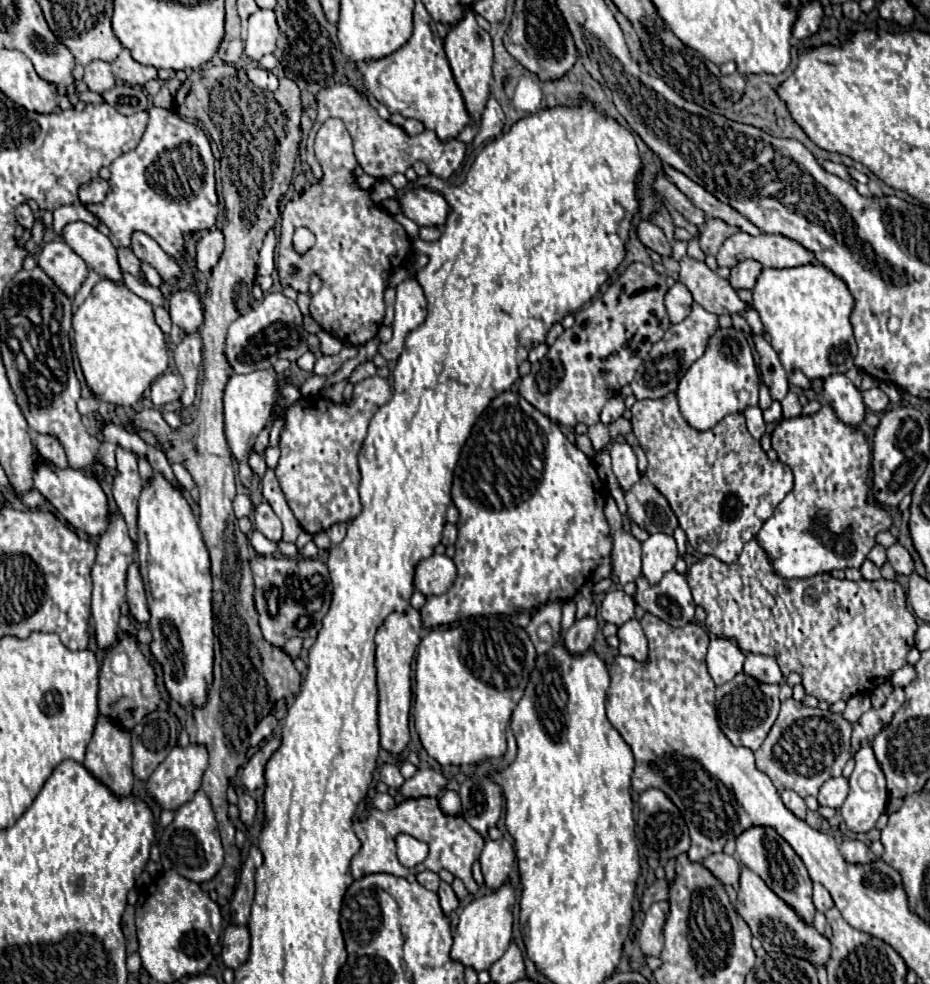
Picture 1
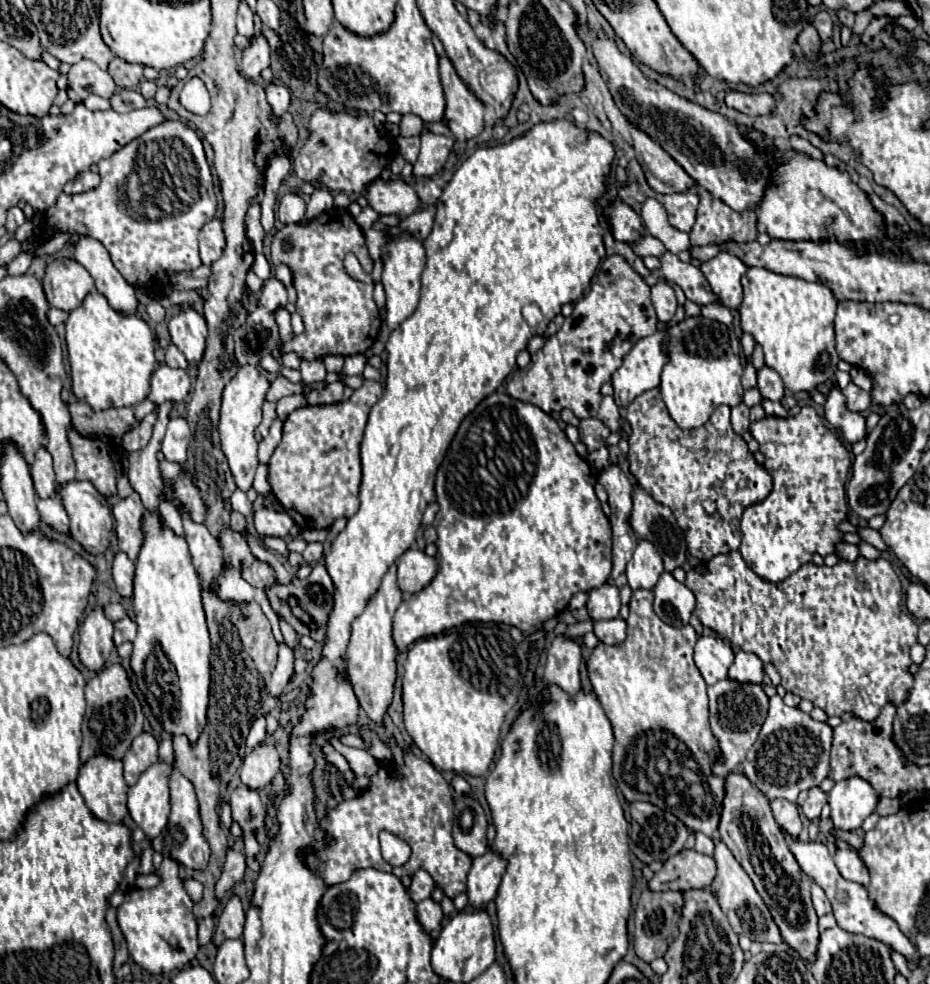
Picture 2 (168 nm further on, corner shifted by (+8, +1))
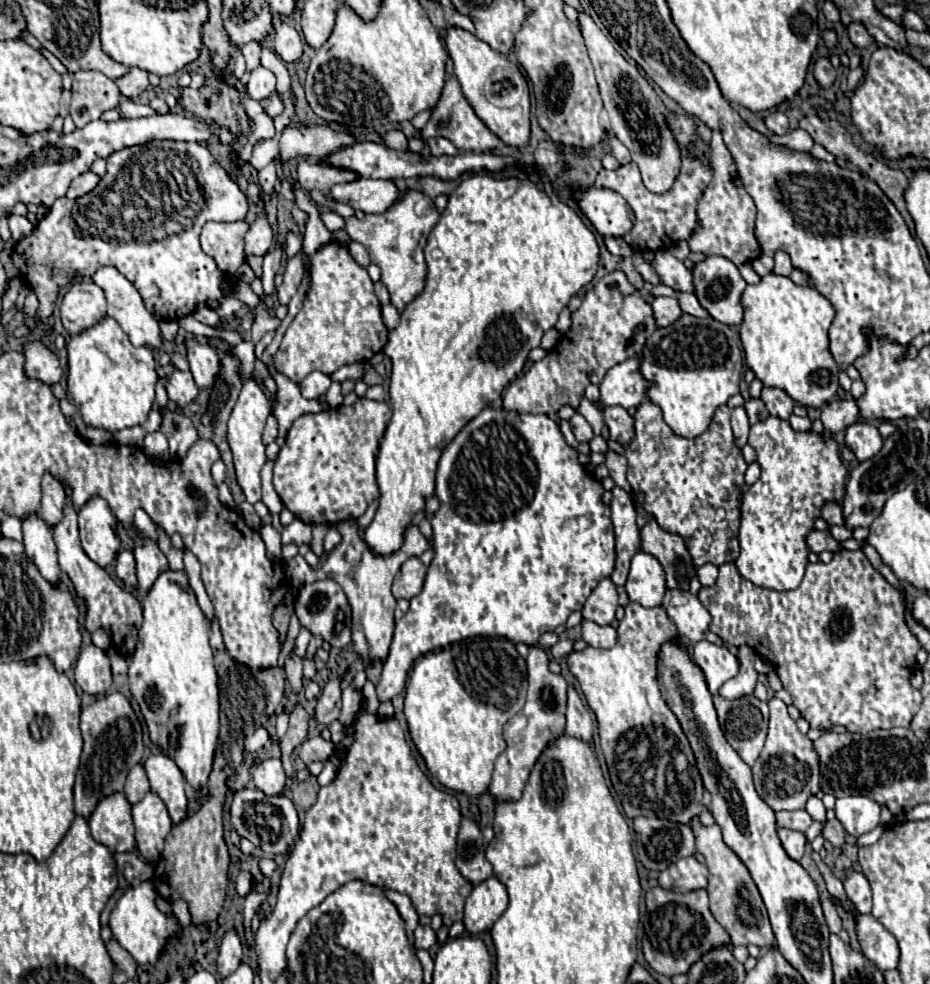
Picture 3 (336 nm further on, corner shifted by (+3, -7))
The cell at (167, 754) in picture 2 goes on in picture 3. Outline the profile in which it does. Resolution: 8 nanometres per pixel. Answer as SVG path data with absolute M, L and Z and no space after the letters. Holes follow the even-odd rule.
M151 754L143 762L143 768L147 772L151 792L157 794L165 802L173 824L179 824L187 812L185 778L183 778L181 770L165 754Z

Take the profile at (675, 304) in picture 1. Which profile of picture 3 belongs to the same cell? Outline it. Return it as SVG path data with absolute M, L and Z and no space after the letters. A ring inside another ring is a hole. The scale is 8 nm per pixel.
M659 296L651 302L651 308L653 308L653 316L655 316L657 326L669 326L681 316L681 308L675 298Z

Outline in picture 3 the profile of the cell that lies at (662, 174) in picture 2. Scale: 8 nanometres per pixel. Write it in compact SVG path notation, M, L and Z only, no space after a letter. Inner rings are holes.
M579 14L581 32L585 38L585 46L595 70L595 78L599 84L599 92L603 98L603 106L609 114L611 128L615 136L627 146L631 152L633 162L639 166L640 174L646 188L651 192L667 192L677 176L677 170L681 166L679 158L679 146L673 138L673 132L669 130L669 124L665 122L665 110L651 88L651 84L639 74L639 70L629 64L607 40L607 36L597 28L591 16Z

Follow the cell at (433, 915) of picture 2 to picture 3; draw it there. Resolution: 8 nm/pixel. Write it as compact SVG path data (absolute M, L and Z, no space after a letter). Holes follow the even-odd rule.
M417 926L413 936L415 936L415 944L413 944L415 950L419 950L419 948L429 950L437 942L437 934L435 934L435 930L431 926Z

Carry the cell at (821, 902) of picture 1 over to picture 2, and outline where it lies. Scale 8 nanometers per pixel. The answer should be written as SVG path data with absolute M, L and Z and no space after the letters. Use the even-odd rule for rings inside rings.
M812 884L812 904L814 904L818 916L832 912L832 910L830 910L830 902L828 902L828 898L826 898L824 890L822 890L818 884Z

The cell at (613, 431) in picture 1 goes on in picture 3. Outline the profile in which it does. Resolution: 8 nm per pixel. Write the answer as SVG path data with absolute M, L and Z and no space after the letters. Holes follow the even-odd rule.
M575 412L575 414L569 418L569 424L571 424L571 430L573 430L573 434L575 434L575 438L577 438L579 442L589 442L589 440L593 438L591 426L587 424L587 420L585 420L579 412Z

